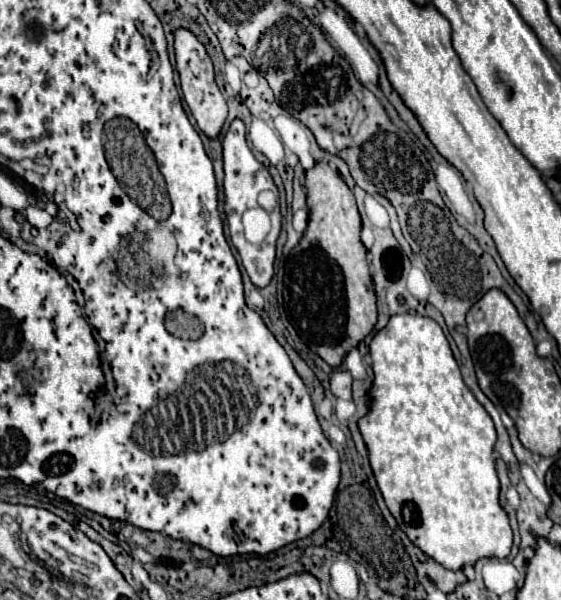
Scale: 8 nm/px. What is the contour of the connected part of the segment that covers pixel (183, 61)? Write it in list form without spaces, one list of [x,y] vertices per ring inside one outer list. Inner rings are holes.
[[[176,30],[174,32],[174,50],[176,50],[176,68],[180,74],[180,86],[184,92],[184,100],[192,112],[192,116],[196,118],[198,128],[210,136],[216,138],[224,126],[224,120],[228,116],[228,108],[226,108],[226,100],[220,94],[216,82],[214,82],[214,70],[212,70],[212,60],[206,54],[206,48],[196,40],[196,36],[190,30]]]

